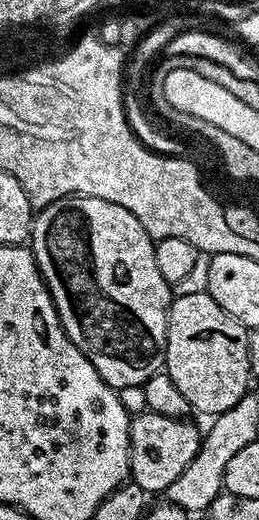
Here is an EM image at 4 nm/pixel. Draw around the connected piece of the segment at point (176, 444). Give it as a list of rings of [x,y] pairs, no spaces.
[[[155,413],[137,414],[131,420],[130,479],[145,493],[167,492],[168,486],[178,477],[182,477],[186,465],[190,465],[190,461],[198,453],[202,431],[188,422],[187,418],[171,419]]]

